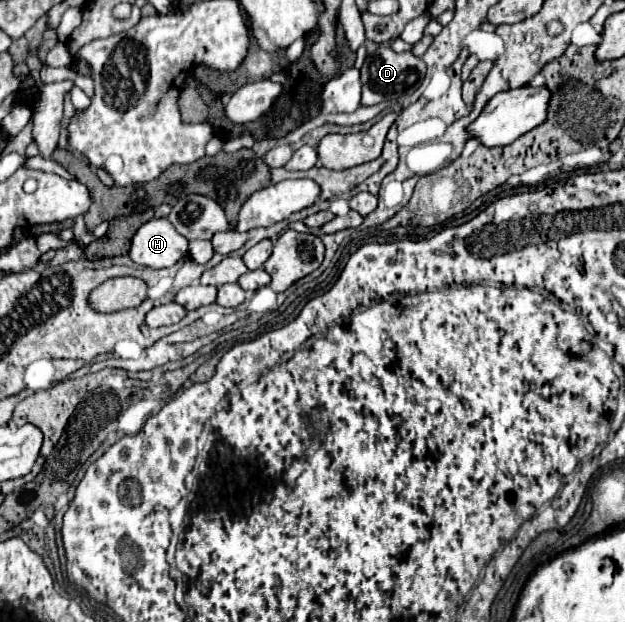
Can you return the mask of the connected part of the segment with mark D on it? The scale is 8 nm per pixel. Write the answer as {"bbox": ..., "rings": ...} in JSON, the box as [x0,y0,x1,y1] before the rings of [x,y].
{"bbox":[361,43,425,105],"rings":[[[387,43],[379,45],[375,53],[367,55],[361,67],[361,83],[363,83],[363,99],[361,105],[377,105],[381,101],[399,99],[401,95],[415,93],[417,87],[423,83],[425,77],[425,63],[423,59],[415,57],[411,51],[395,53]]]}

